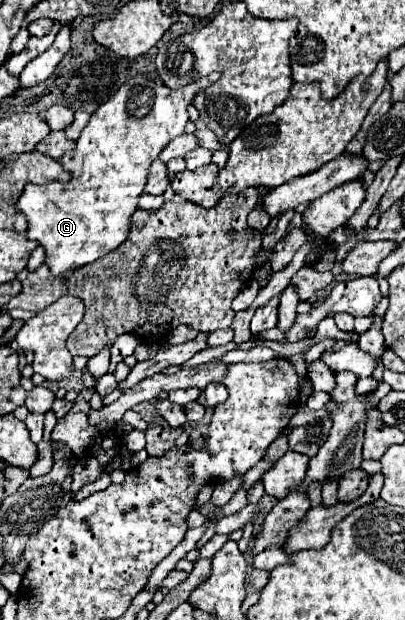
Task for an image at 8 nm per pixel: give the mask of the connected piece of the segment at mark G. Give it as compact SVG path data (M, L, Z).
M145 75L131 77L129 83L123 83L105 103L97 107L87 127L81 131L75 149L67 151L59 159L59 163L63 163L63 169L71 173L71 179L67 183L49 181L41 185L35 183L25 185L25 191L17 201L17 209L27 215L29 221L27 237L39 241L39 245L45 247L47 251L45 265L49 265L53 275L93 263L105 257L107 253L111 253L113 249L117 249L127 239L129 219L137 209L139 195L143 193L147 181L147 169L159 157L161 149L171 139L183 133L185 123L189 121L188 105L182 88L173 91L163 83L153 81Z

